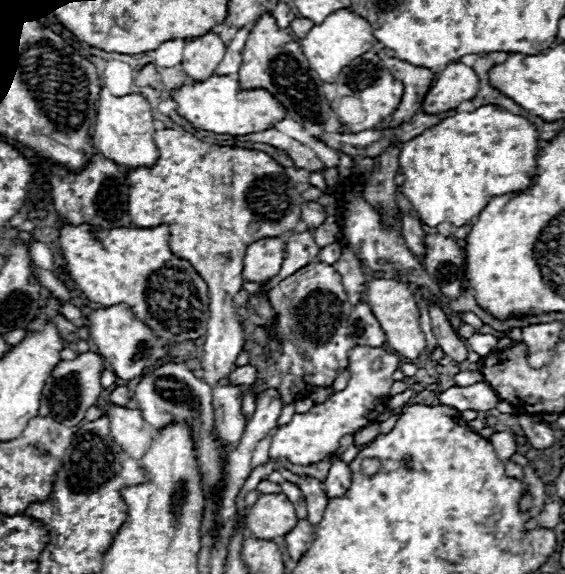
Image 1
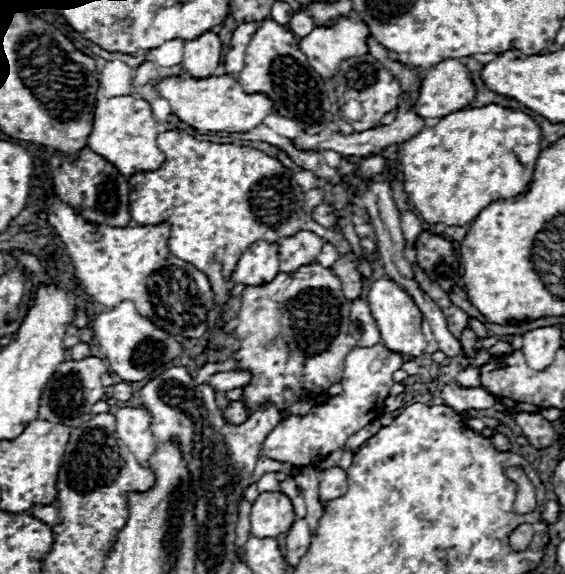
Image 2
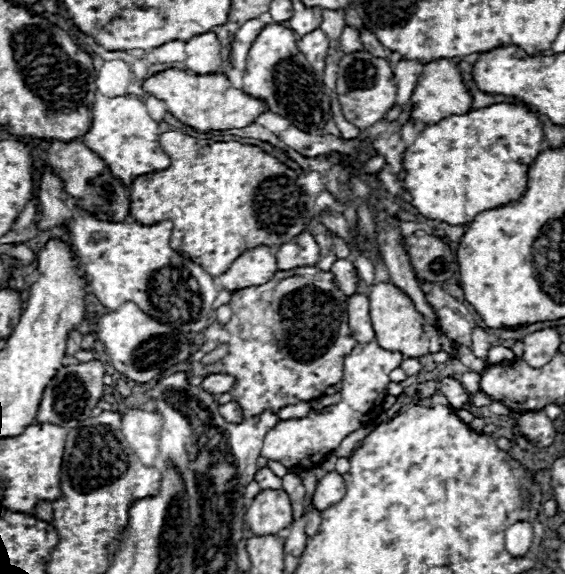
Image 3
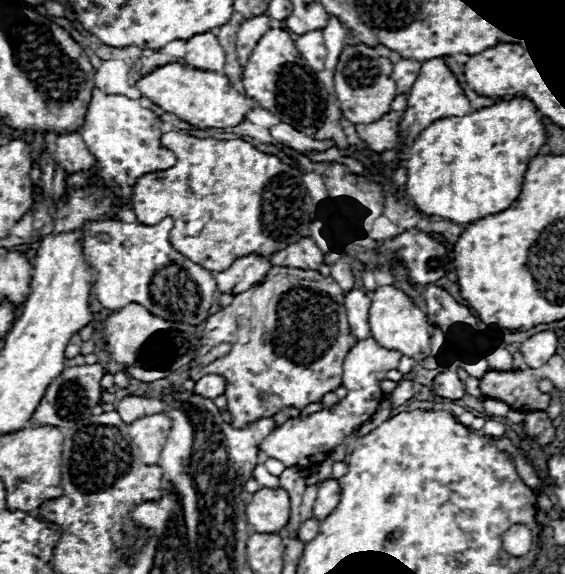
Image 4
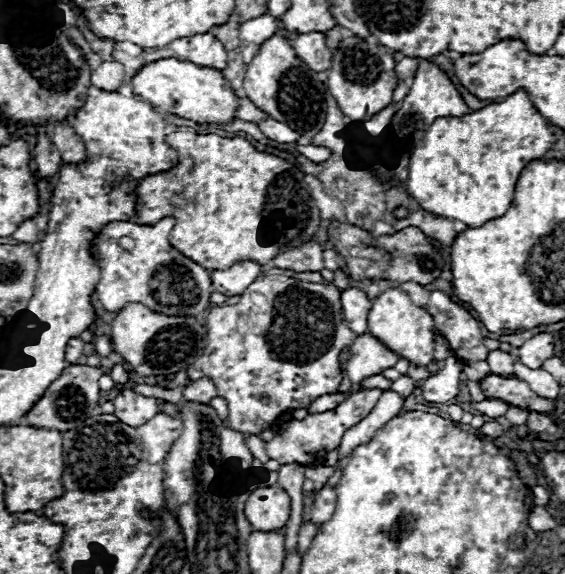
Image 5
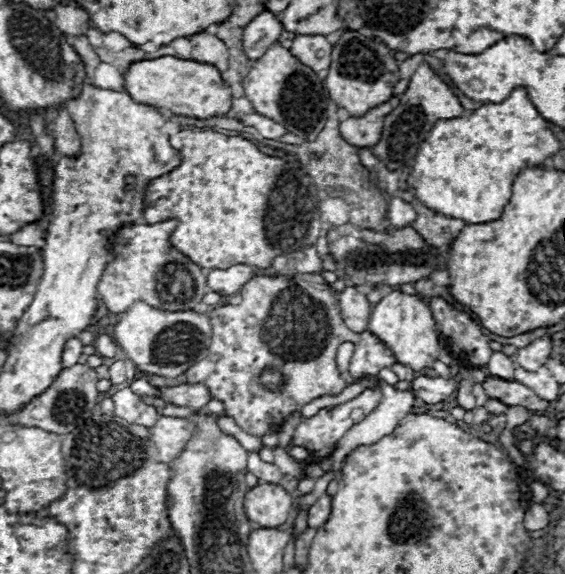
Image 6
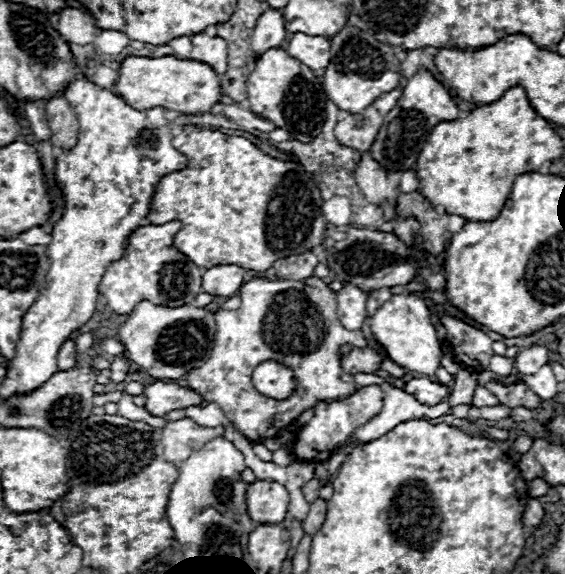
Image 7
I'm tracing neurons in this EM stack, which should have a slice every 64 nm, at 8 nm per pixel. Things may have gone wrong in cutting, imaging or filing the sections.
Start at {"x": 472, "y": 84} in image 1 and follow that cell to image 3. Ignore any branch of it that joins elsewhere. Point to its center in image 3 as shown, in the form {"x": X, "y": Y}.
{"x": 440, "y": 92}

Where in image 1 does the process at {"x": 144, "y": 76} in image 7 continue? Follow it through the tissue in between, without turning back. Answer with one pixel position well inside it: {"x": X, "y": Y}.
{"x": 220, "y": 105}

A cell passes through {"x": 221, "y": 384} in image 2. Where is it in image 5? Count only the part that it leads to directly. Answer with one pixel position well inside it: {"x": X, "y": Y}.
{"x": 204, "y": 391}

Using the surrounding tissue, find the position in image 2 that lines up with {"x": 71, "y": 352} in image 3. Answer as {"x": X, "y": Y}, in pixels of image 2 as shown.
{"x": 71, "y": 352}

